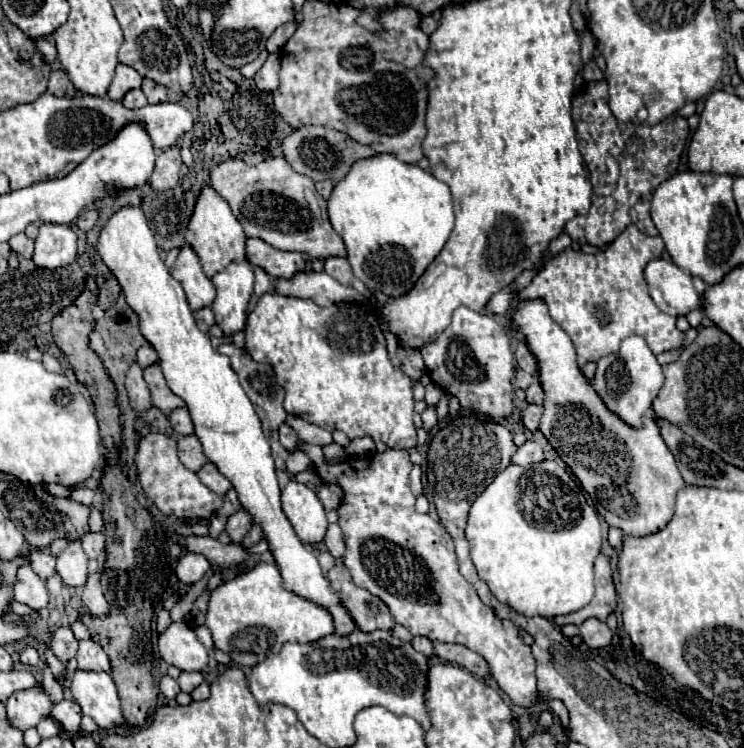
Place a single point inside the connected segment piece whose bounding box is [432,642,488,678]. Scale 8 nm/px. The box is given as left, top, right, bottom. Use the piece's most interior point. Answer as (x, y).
(457, 653)

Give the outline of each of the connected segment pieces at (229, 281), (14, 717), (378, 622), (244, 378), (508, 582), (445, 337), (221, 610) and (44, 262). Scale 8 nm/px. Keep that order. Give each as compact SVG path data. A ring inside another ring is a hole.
M246 260L232 262L212 276L212 284L216 286L212 312L216 314L218 328L230 338L246 326L246 308L254 290L252 266Z
M42 688L20 690L6 700L8 722L20 730L34 728L42 718L50 714L50 708L52 708L50 696Z
M334 566L328 572L328 582L360 630L390 630L394 626L394 618L390 616L388 606L368 590L356 586L346 566Z
M224 342L216 348L220 354L226 354L230 358L230 366L232 370L238 374L240 378L240 384L244 386L244 392L248 394L260 422L262 422L262 430L264 434L268 436L270 440L270 448L272 448L272 456L274 456L274 462L276 462L276 468L278 470L286 470L286 458L288 458L288 452L282 448L280 440L278 440L278 428L280 424L284 424L286 420L286 410L282 408L282 400L284 400L284 390L282 386L276 382L276 376L274 376L274 370L266 364L260 364L260 362L254 362L252 356L240 348L236 348L232 342Z
M554 460L530 466L510 464L504 472L500 472L472 502L466 524L466 540L470 546L470 560L474 562L478 576L490 586L492 594L528 618L570 614L592 600L592 566L600 554L600 520L596 510L588 504L580 482Z
M460 306L450 326L436 340L422 344L420 352L430 380L450 396L456 396L464 410L482 412L492 418L508 418L514 412L512 376L516 372L516 360L504 326L492 316Z
M264 562L256 564L256 568L236 576L234 580L226 580L212 592L206 626L212 630L214 646L230 654L238 666L254 666L266 660L270 654L278 654L284 642L308 644L336 630L332 614L326 608L288 592L282 584L278 566ZM236 642L242 642L242 646L238 646L242 650L236 648Z
M40 224L38 236L34 240L32 262L38 268L60 268L74 262L76 254L76 234L70 226L60 224Z

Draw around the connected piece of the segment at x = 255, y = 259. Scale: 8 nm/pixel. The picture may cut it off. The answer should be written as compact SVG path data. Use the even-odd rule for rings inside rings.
M260 238L246 240L246 258L250 264L262 266L272 278L292 278L292 274L304 270L304 258L300 252L276 250Z

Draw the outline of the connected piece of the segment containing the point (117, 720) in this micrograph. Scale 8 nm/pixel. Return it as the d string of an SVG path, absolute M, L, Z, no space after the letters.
M76 670L72 676L72 696L82 712L90 716L100 728L110 730L124 724L116 686L108 672Z

